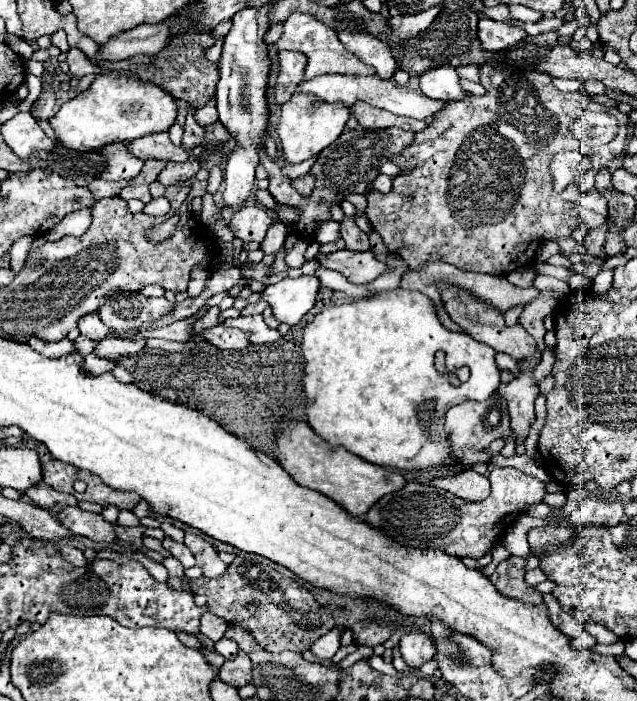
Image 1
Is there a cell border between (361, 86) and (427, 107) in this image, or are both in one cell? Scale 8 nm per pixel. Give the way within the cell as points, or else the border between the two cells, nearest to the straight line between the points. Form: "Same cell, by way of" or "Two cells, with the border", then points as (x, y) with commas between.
Same cell, by way of (394, 96)

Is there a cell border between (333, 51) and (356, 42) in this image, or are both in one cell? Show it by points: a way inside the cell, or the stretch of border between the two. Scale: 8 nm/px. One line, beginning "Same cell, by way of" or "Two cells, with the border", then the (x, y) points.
Two cells, with the border (337, 32), (342, 45), (356, 55), (360, 61), (363, 61), (370, 67), (374, 67), (376, 74)

